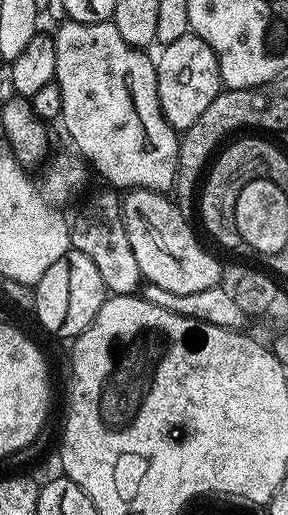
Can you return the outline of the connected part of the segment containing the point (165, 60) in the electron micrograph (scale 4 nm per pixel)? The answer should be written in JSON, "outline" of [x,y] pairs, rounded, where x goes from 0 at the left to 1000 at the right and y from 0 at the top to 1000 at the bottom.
{"outline":[[[670,64],[628,70],[628,78],[601,78],[601,85],[563,91],[549,99],[552,113],[538,120],[538,146],[545,148],[545,186],[552,208],[573,225],[573,233],[611,256],[653,252],[670,241],[684,241],[684,225],[740,202],[747,188],[767,173],[760,150],[760,113]]]}

